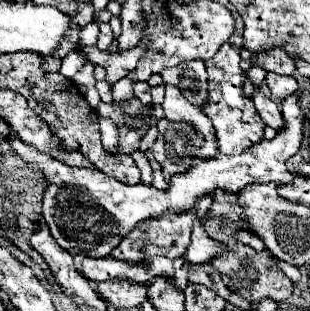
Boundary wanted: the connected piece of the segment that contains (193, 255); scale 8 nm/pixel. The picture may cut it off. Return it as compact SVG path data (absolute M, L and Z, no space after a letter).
M194 223L192 227L192 243L184 253L184 259L188 261L188 265L194 263L206 263L212 257L220 255L228 251L227 247L222 243L212 241L208 235L204 235L204 227L200 223Z

